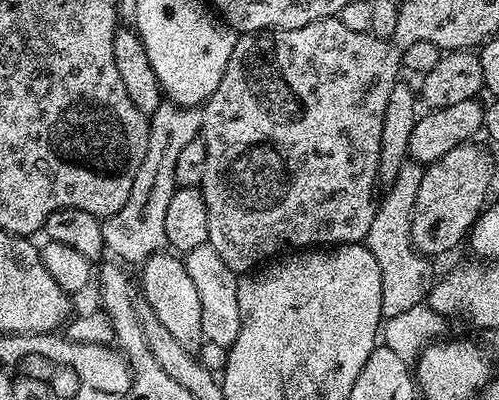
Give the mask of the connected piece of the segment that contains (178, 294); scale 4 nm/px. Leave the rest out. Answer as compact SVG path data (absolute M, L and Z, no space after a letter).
M161 251L148 257L141 264L141 269L143 273L139 280L143 283L142 299L147 301L156 318L164 323L169 335L181 345L181 350L189 350L189 354L198 357L204 341L201 330L201 298L197 298L197 290L193 286L193 278L189 278L186 263L178 255Z

